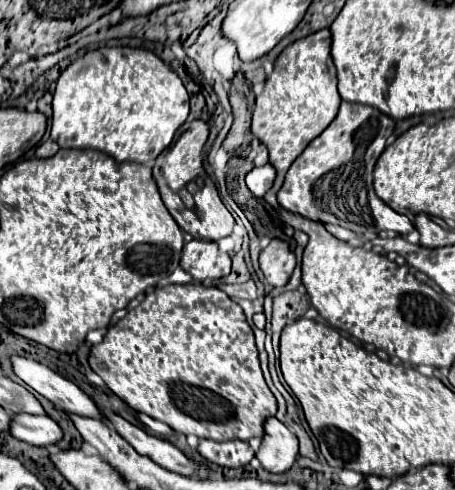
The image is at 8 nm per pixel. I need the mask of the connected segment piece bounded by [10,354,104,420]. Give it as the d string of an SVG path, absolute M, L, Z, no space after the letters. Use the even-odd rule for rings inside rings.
M16 354L10 356L10 362L12 362L14 374L22 382L26 382L32 390L36 390L38 394L48 398L56 408L60 408L64 412L104 420L104 416L102 416L100 408L94 404L94 400L88 398L76 384L62 378L58 372L50 370L48 366L36 362L36 360L16 356Z

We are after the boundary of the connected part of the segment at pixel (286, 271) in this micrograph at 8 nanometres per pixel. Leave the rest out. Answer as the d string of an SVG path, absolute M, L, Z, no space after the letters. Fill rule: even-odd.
M272 238L270 244L260 252L260 270L272 286L282 286L282 282L288 282L294 268L296 258L292 258L288 244L280 238Z

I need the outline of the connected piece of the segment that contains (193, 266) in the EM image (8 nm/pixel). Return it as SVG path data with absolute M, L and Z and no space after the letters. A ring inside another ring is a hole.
M192 240L182 248L180 266L198 282L218 280L230 274L230 256L220 252L216 242Z

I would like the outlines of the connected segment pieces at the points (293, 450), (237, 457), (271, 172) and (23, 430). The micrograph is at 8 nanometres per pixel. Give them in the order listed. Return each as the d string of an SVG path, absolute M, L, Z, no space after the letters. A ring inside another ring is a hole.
M268 418L256 458L268 472L286 472L298 458L298 438L278 418Z
M200 440L198 452L204 460L224 468L240 468L254 458L254 450L250 448L248 442L242 440L230 440L230 442Z
M268 162L264 166L258 166L254 168L252 172L248 172L246 176L246 184L250 188L250 192L258 198L262 198L274 184L274 178L276 178L276 168Z
M12 414L8 432L16 440L22 440L32 446L56 444L62 438L62 430L52 418L32 414Z

